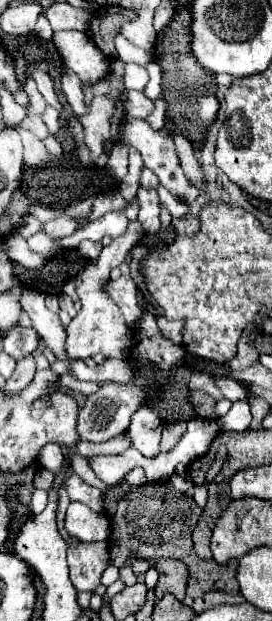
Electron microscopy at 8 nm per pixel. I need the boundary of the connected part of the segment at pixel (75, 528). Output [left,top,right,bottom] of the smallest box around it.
[66,503,110,541]

